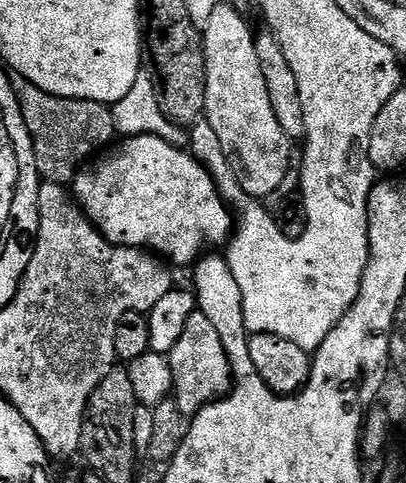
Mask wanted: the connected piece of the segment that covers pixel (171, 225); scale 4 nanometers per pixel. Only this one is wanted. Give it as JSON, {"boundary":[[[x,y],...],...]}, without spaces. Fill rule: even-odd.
{"boundary":[[[151,134],[127,137],[123,142],[126,143],[111,158],[99,157],[91,170],[83,169],[72,183],[72,193],[78,205],[86,211],[87,218],[98,231],[106,235],[107,240],[116,246],[145,248],[169,260],[175,267],[190,268],[203,257],[202,246],[218,248],[222,241],[223,245],[233,235],[236,229],[235,215],[230,215],[226,207],[229,206],[227,199],[223,198],[221,190],[210,177],[210,171],[197,162],[193,154]]]}

